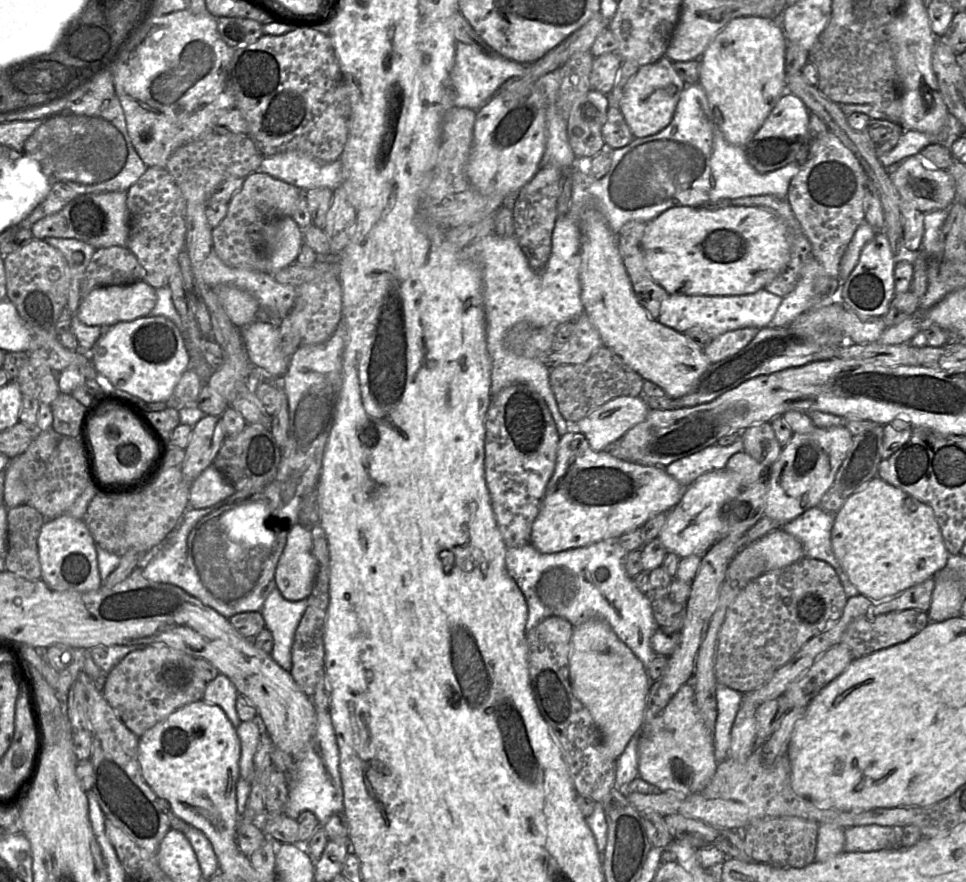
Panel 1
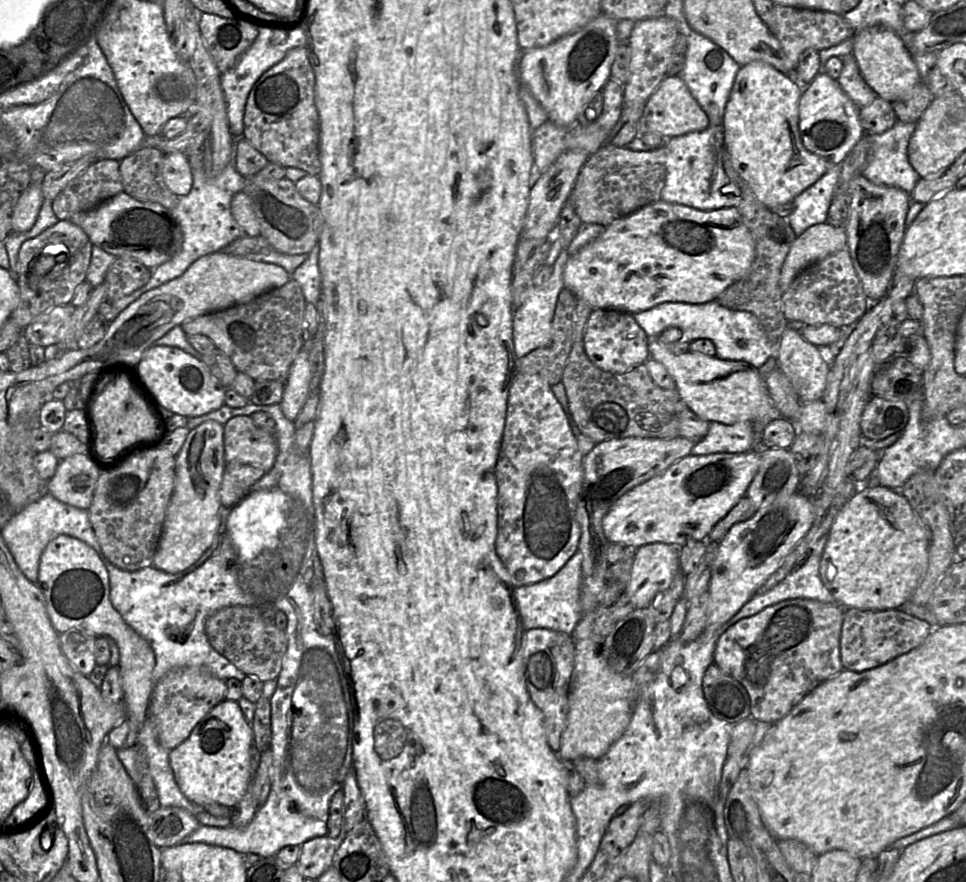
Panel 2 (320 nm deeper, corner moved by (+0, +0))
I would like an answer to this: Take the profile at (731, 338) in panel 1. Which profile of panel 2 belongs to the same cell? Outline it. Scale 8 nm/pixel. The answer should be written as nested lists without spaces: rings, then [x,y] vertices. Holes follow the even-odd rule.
[[[816,224],[797,236],[785,258],[780,288],[786,292],[795,277],[812,264],[847,248],[845,230],[830,224]]]

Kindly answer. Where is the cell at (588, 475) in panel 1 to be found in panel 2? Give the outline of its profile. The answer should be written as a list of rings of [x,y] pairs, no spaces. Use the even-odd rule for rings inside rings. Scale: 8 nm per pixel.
[[[756,449],[739,454],[690,454],[680,459],[610,507],[602,521],[607,541],[630,548],[655,542],[681,548],[689,541],[707,540],[714,525],[746,495],[759,468],[759,454]]]

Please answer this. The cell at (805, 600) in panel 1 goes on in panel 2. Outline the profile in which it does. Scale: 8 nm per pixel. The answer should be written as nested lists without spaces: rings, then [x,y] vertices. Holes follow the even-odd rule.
[[[714,663],[709,665],[704,673],[702,690],[710,711],[717,718],[735,725],[737,722],[750,717],[750,698],[747,690],[738,680]]]

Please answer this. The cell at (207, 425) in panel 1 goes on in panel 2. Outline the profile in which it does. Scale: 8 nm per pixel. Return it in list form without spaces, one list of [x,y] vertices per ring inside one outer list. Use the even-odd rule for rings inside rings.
[[[234,416],[223,425],[224,458],[228,463],[242,463],[269,471],[276,459],[275,436],[258,428],[250,416]]]

